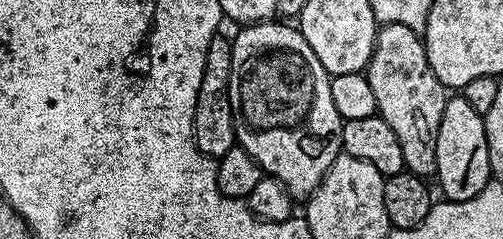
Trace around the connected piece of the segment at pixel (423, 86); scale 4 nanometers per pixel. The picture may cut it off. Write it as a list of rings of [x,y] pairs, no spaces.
[[[383,23],[376,31],[376,43],[368,61],[366,77],[370,92],[374,92],[376,114],[386,120],[394,136],[398,136],[405,171],[423,179],[435,175],[438,128],[450,94],[442,80],[434,76],[434,68],[430,68],[423,37],[406,28],[406,24]]]

